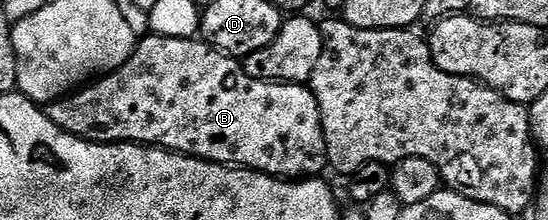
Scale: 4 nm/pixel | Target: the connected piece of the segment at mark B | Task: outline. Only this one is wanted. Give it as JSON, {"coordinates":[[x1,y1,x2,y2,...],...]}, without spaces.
{"coordinates":[[148,35,143,38,137,44,136,49,130,55,130,59,121,69,116,69,112,73,103,74,99,79,93,80,91,83,85,84,83,87,75,90,71,95,67,97,61,97,60,100,51,102,46,109,48,118,55,123,58,127,62,127,62,131,66,131,70,135,75,137,81,137,83,141,98,141,101,145,115,145,117,143,131,143,133,145,150,145,153,147,159,147,162,149,170,149,174,153,185,153,187,157,201,157,204,161,213,161,219,165,231,165,237,169,253,169,259,173,265,173,271,177,279,177,281,179,316,179,321,176,320,173,323,169,329,168,328,152,326,151,326,139,324,138,324,132,322,131,322,123,320,122,320,108,316,102,316,97,313,95,311,88,304,85,282,85,275,81,259,81,254,79,250,75,246,75,243,64,235,57,229,57,227,53,219,53,217,49,213,49,211,45,204,44,200,39,178,39,177,37,157,37,155,35]]}

